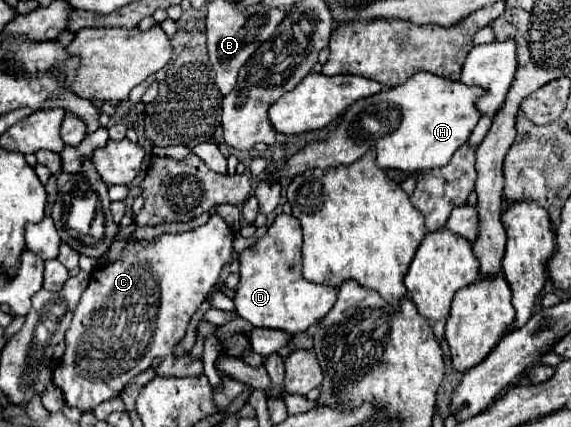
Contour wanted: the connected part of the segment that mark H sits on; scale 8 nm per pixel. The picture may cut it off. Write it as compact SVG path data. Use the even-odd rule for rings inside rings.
M415 73L403 85L395 85L383 89L375 97L367 97L351 105L345 115L339 119L341 123L333 133L329 133L327 143L311 143L299 153L295 153L281 170L274 170L267 183L279 183L283 176L294 177L313 169L313 167L335 167L335 165L351 165L359 157L363 157L371 147L375 147L379 155L381 169L399 169L405 173L425 171L433 167L443 167L451 159L451 155L469 139L481 115L475 105L479 97L487 93L479 87L467 87L461 81L447 81L445 77L435 77L431 73ZM397 107L401 113L397 119L389 117L389 109ZM381 121L389 121L391 129L379 129Z

